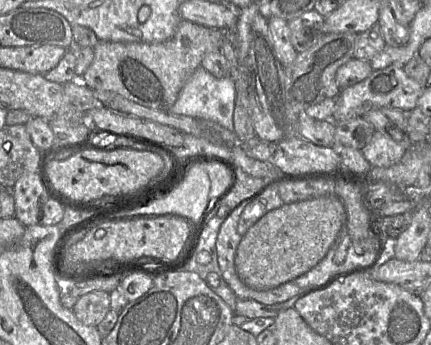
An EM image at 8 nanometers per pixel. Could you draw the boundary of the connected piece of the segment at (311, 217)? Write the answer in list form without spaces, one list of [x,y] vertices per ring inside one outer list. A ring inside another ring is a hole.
[[[335,196],[283,204],[269,211],[242,236],[235,254],[238,276],[257,290],[273,289],[294,280],[326,256],[346,219],[344,204]]]

